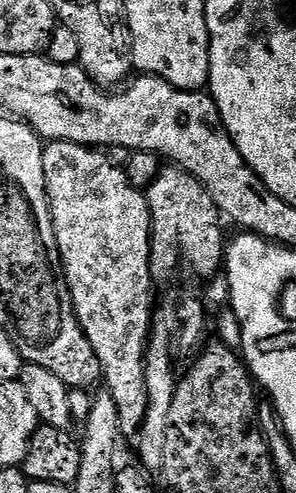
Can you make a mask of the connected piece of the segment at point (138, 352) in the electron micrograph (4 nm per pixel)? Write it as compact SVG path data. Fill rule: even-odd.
M58 139L46 142L44 149L43 173L47 181L51 217L73 308L87 341L91 341L91 349L95 349L95 357L99 357L104 386L119 409L121 434L126 440L136 440L147 413L145 351L149 348L149 333L155 318L155 280L149 264L153 244L149 200L142 188L131 185L124 166L113 161L104 150Z

